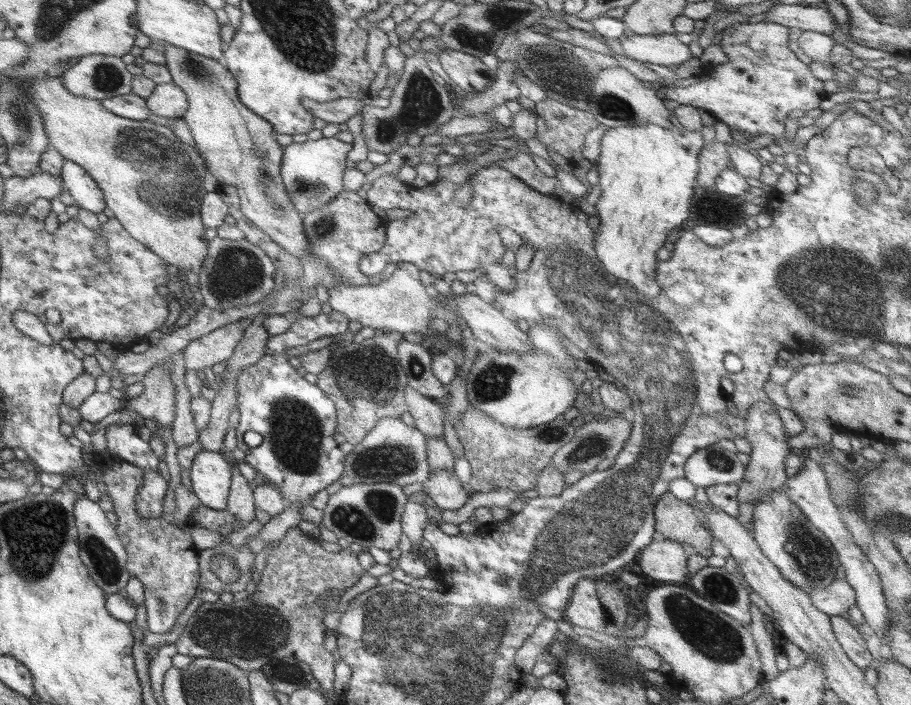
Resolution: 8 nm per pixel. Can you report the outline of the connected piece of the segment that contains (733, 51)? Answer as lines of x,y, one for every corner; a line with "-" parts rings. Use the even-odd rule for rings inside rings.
757,22
757,24
741,24
735,30
725,30
721,32
721,48
727,54
727,62
709,68
709,74
699,80
693,82
689,86
677,86
677,88
663,88
665,98
669,100
671,106
691,106
695,110
705,110
709,116
713,116
717,122
729,126
731,132
743,136
745,144
753,142
755,138
761,136
769,136
773,138
773,144
777,148
787,150
789,142
785,138
785,120
793,110
817,110
821,100
825,100
825,92
823,92
823,82
817,80
809,66
805,66
803,62
799,62
793,52
787,48
787,38
789,32
787,28
783,28
781,24
773,24
773,22
-
755,52
765,52
763,58
759,58

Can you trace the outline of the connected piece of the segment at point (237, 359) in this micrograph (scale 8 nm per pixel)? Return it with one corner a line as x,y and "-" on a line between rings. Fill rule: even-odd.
263,314
255,316
255,318
253,318
253,322
245,328
243,338
237,342
237,346
235,346
235,350
231,352
231,356
223,362
225,370
221,372
221,376
217,376
217,378
219,378
219,390
217,390
215,398
211,400
209,420
207,420
205,428
203,428
203,430
199,430
199,436
197,436
197,442
199,442
199,444
201,444
201,448
203,448
203,450
207,450
207,452
219,452
219,450
221,450
221,446
223,446
223,438
225,438
225,434
227,434
227,430
229,430
227,416
229,416
229,412
237,406
235,378
239,376
239,372
241,372
243,368
257,364
257,362
261,360
261,356
265,354
265,352
263,352
263,348
267,346
267,338
269,338
269,334
267,334
267,330
263,328
263,318
265,318

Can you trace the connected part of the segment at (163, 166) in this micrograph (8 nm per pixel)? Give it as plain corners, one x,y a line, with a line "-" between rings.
41,80
27,92
39,112
49,146
69,162
79,164
99,186
103,204
133,240
141,242
165,264
177,270
199,270
209,240
199,218
205,164
195,148
181,144
167,126
147,122
145,100
135,94
101,102
81,100
61,86
61,80

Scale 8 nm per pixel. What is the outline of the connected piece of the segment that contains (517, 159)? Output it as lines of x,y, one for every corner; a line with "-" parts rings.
515,152
515,156
511,160
499,160
499,162
489,162
485,168
489,166
497,166
497,168
503,168
507,172
511,172
517,180
523,180
529,188
533,188
535,192
543,194
543,196
549,196
553,194
555,190
555,184
553,184
553,178
549,176
541,176
537,172
537,168
533,166
533,160
531,156
523,154
523,152

